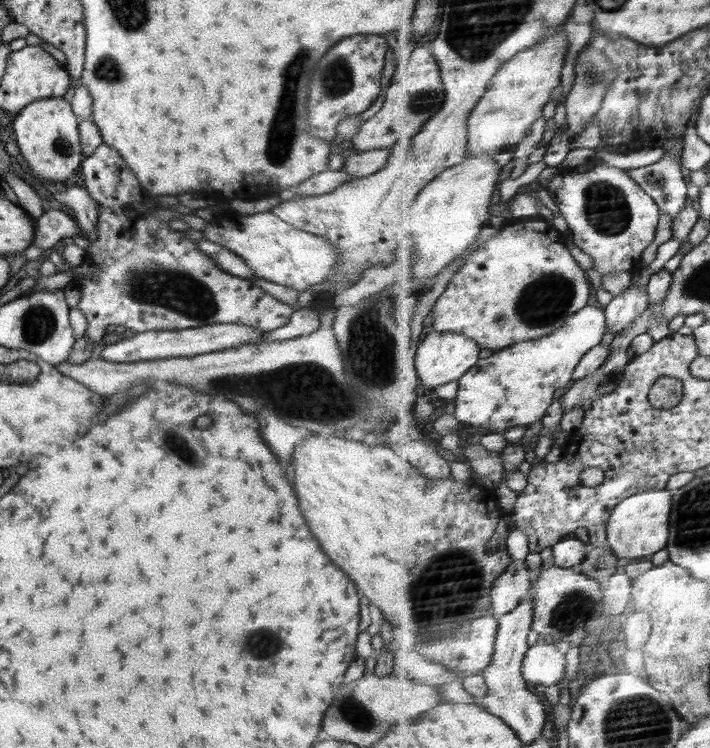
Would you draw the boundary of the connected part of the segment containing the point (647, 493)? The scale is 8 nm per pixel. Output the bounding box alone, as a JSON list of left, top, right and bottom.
[609,489,675,560]

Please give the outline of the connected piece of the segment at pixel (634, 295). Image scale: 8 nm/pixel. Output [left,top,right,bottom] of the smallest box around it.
[604,285,650,336]

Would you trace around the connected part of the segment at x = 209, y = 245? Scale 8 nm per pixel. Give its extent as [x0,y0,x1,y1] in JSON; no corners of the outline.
[199,238,256,281]

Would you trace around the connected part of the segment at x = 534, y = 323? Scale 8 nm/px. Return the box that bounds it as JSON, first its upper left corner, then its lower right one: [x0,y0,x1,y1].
[430,217,592,352]

